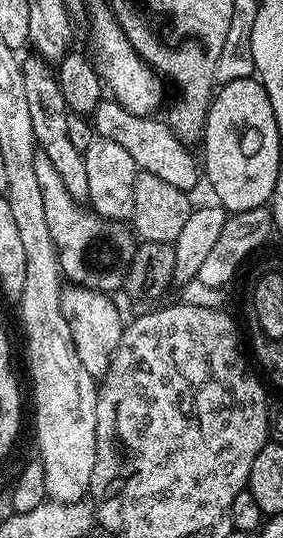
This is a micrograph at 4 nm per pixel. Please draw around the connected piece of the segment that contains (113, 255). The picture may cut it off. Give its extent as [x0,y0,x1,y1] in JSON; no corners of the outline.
[34,153,138,292]

